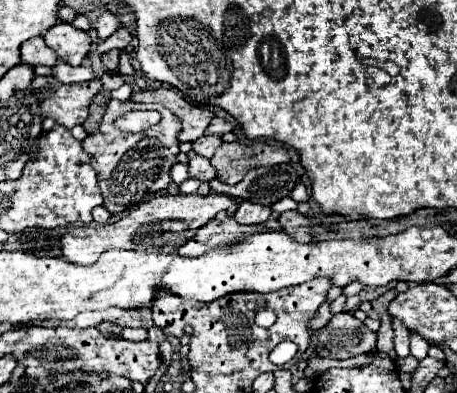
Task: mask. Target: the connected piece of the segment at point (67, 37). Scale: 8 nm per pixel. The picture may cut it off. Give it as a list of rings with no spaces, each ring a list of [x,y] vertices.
[[[57,21],[57,25],[47,29],[43,39],[47,47],[55,49],[59,59],[63,59],[69,65],[81,65],[91,45],[91,39],[85,31],[75,29],[71,23],[65,23],[65,21]]]

